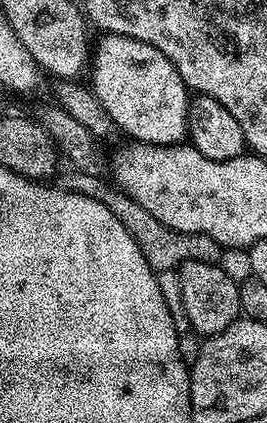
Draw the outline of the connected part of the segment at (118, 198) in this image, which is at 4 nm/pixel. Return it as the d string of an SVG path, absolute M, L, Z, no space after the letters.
M74 169L68 172L59 181L60 188L68 190L70 193L87 195L88 198L96 199L103 203L109 211L127 228L127 231L139 243L139 249L143 257L154 272L163 273L170 269L178 268L182 262L190 260L203 262L218 262L222 246L219 246L215 239L210 236L199 233L185 234L177 233L159 223L155 215L144 210L143 206L136 203L130 196L113 186L106 178L102 176L91 175L87 172L79 172Z

